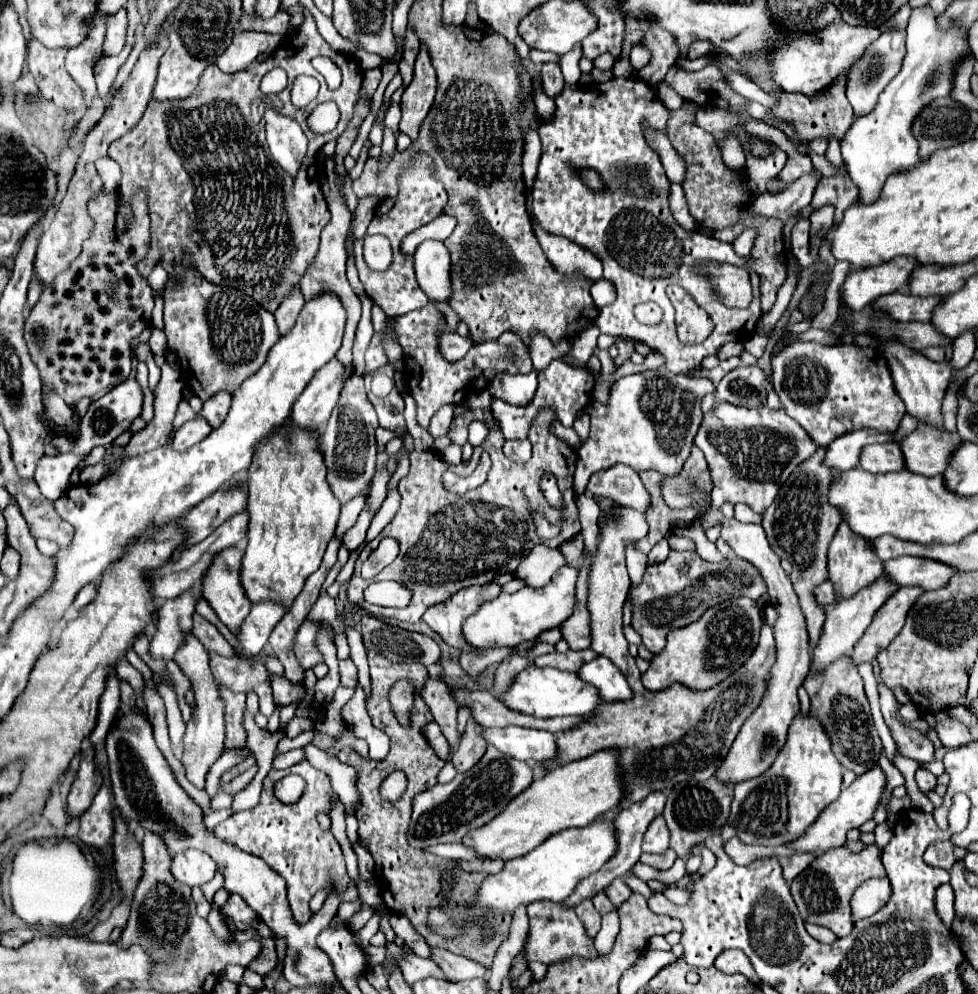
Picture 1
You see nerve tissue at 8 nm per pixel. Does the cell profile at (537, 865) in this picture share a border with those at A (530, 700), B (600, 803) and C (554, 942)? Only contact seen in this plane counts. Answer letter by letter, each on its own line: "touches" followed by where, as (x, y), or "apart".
A: apart
B: touches (551, 837)
C: touches (545, 899)

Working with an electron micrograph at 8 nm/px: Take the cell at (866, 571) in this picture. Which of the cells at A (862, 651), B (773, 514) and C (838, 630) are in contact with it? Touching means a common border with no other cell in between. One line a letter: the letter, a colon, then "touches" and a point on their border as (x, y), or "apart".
A: apart
B: touches (828, 548)
C: touches (863, 587)

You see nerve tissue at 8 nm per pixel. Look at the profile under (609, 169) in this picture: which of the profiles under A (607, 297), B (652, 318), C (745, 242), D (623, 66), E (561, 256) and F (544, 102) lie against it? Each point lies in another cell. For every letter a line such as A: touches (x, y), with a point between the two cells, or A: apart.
A: touches (615, 290)
B: touches (642, 322)
C: touches (737, 253)
D: touches (622, 76)
E: touches (572, 241)
F: touches (553, 111)

